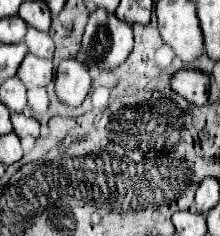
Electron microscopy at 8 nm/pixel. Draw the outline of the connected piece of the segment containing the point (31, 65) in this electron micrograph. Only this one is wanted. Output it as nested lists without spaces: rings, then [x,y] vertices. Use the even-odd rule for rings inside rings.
[[[26,54],[16,76],[22,80],[26,88],[48,86],[52,82],[52,60],[40,60],[32,54]]]

